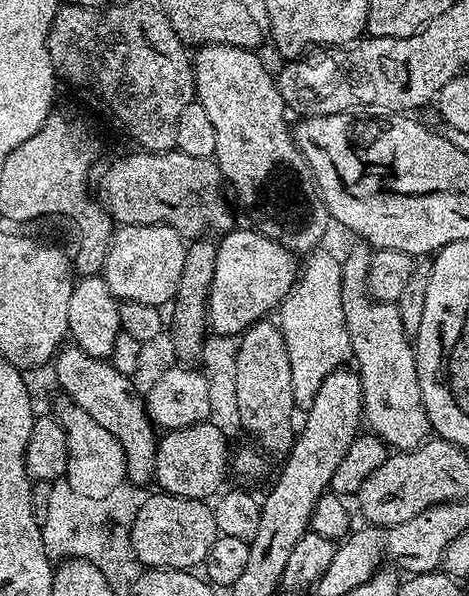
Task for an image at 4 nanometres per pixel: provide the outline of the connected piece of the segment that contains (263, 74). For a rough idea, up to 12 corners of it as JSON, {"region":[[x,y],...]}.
{"region":[[203,44],[194,95],[255,232],[309,254],[332,219],[257,51]]}

